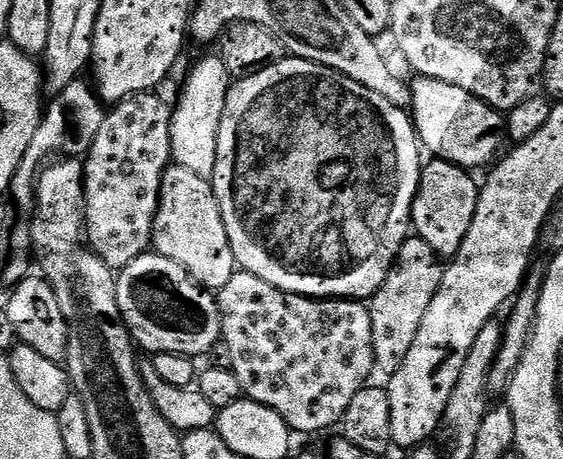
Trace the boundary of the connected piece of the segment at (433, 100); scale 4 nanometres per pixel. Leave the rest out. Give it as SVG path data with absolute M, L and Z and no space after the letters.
M420 75L412 79L413 127L426 154L433 153L429 155L450 161L452 165L459 165L466 171L477 171L480 165L488 166L498 160L502 152L501 144L507 141L507 121L498 110L463 91L463 87Z

